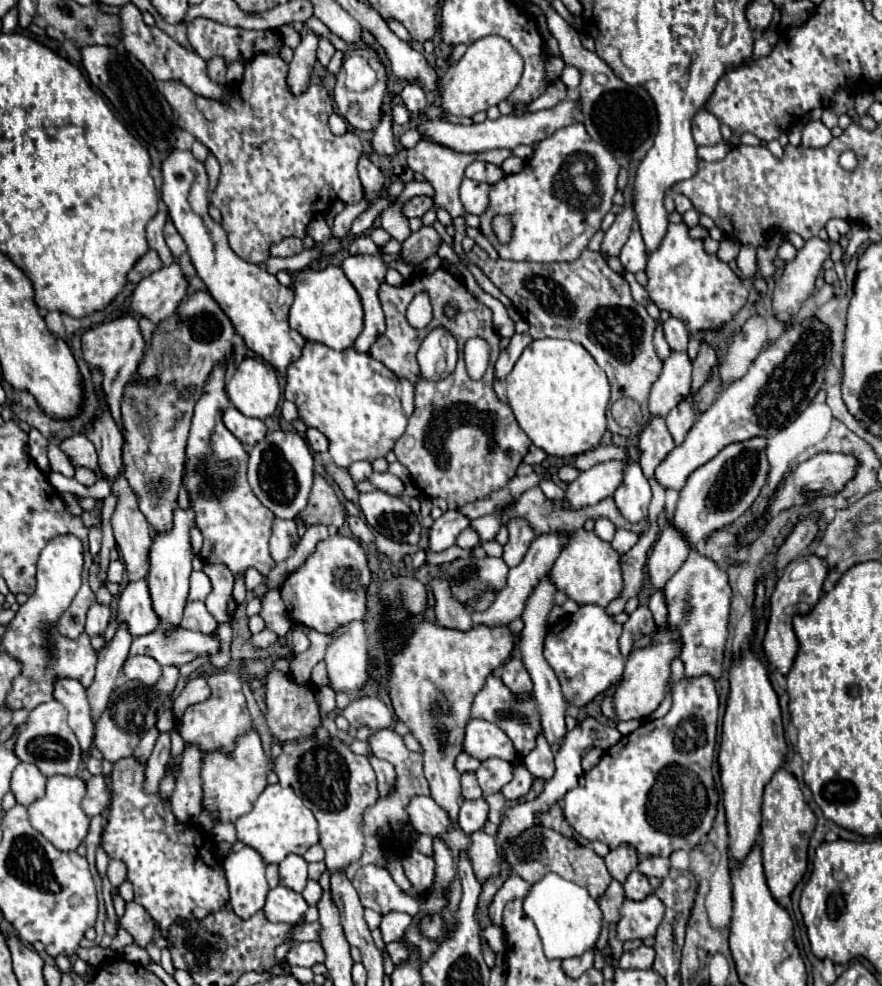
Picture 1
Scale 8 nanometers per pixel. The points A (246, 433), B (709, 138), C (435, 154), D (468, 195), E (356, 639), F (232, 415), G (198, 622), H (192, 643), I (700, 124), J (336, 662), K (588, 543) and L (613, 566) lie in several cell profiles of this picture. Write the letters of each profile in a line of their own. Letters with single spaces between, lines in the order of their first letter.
A F
B I
C
D
E J
G
H
K L

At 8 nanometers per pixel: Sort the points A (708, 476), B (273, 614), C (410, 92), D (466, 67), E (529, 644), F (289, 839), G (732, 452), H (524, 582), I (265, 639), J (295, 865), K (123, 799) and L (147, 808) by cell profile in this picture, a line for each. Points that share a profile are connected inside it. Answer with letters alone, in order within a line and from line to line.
A G
B
C
D
E
F
H
I
J
K L

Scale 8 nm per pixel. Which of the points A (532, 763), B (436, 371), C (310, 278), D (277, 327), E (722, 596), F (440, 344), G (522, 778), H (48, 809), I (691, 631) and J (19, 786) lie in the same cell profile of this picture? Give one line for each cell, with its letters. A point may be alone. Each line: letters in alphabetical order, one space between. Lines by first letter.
A
B F
C
D
E I
G
H
J

